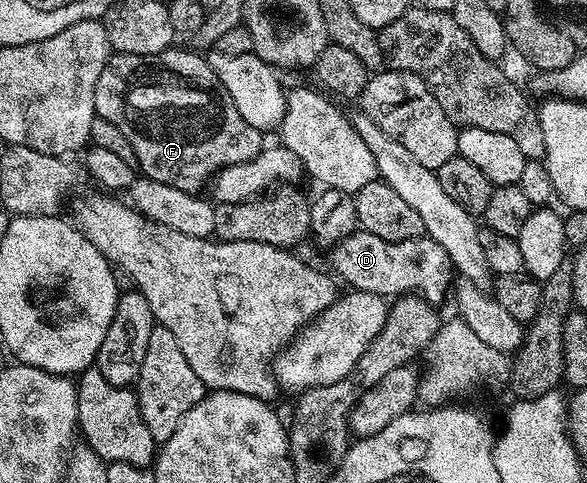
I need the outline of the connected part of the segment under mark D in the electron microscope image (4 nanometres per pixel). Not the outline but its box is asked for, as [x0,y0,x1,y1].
[330,229,454,304]

